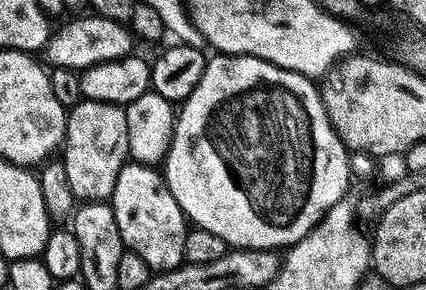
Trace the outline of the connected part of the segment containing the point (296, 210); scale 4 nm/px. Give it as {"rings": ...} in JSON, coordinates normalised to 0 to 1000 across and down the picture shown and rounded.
{"rings":[[[519,183],[486,200],[479,266],[469,266],[460,307],[451,307],[451,321],[415,386],[404,500],[385,552],[385,600],[394,652],[404,652],[404,679],[413,679],[423,721],[455,783],[488,790],[488,803],[507,803],[507,817],[516,817],[549,859],[589,852],[631,866],[678,859],[704,834],[765,745],[770,721],[779,721],[779,707],[789,707],[805,686],[819,662],[812,655],[819,652],[822,631],[826,634],[822,521],[803,497],[789,445],[779,445],[770,417],[770,390],[756,359],[756,334],[739,276],[692,245],[657,238],[629,210],[589,190],[523,190]]]}

